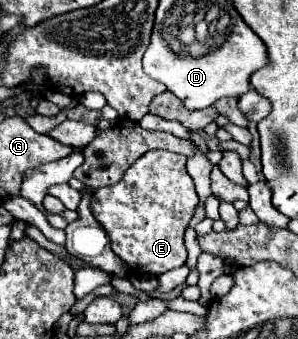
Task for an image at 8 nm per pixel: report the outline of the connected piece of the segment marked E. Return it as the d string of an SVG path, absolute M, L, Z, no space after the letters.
M147 151L115 185L97 189L91 213L111 239L111 249L135 273L161 275L181 267L187 259L183 243L185 229L199 203L193 179L185 169L185 155L171 151Z

